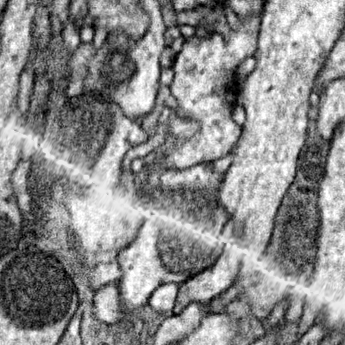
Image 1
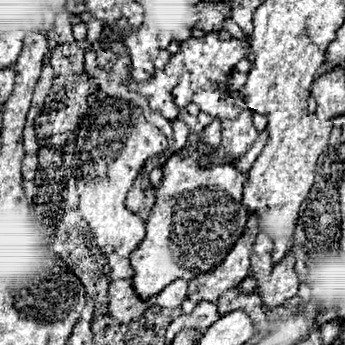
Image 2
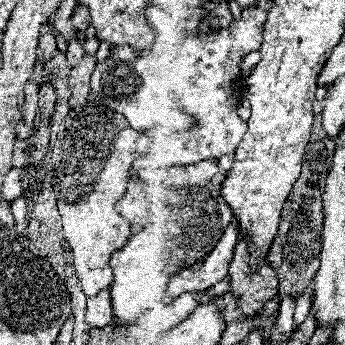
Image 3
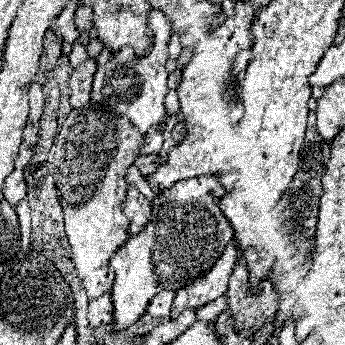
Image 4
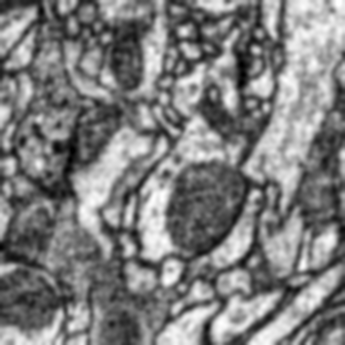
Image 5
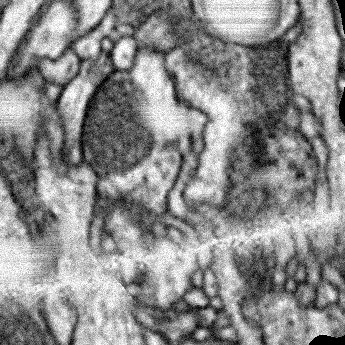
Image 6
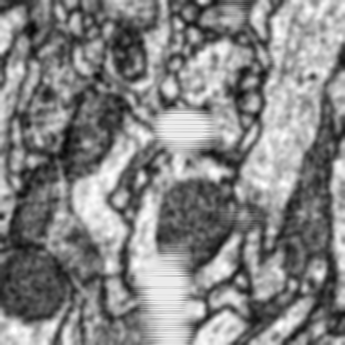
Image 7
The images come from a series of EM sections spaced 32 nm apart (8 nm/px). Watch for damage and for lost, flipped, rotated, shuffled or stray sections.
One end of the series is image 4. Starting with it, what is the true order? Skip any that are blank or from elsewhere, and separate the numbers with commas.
4, 3, 1, 2, 7, 6, 5

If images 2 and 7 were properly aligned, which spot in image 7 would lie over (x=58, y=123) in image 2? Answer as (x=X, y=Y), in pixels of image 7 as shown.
(x=45, y=121)

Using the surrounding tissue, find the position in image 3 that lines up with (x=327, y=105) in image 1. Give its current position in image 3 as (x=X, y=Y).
(x=333, y=101)

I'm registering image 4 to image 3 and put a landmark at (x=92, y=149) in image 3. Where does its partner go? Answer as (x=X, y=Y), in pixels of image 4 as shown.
(x=96, y=149)

